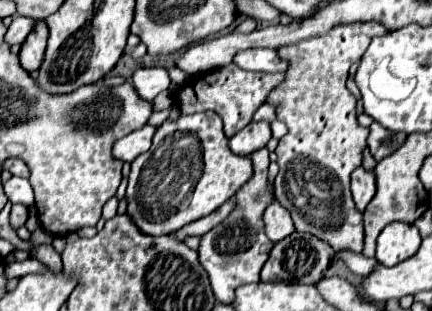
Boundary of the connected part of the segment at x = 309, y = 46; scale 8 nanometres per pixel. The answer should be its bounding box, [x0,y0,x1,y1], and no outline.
[267,22,385,252]

